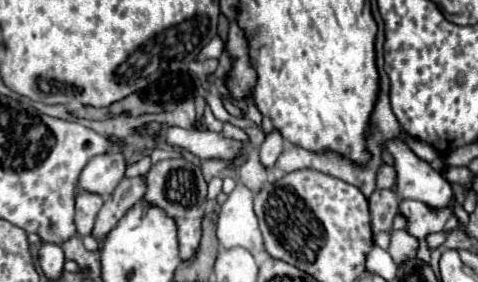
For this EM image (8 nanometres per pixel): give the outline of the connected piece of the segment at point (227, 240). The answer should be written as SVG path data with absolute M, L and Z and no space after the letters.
M238 184L228 200L222 204L216 234L222 248L246 248L254 258L266 256L264 240L254 214L254 194L244 184Z

